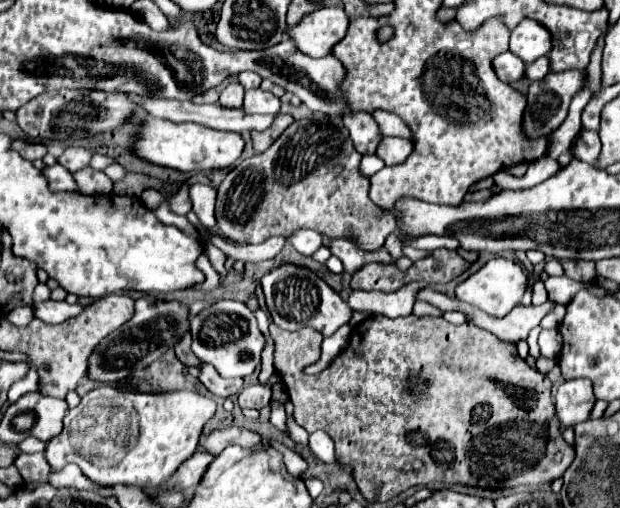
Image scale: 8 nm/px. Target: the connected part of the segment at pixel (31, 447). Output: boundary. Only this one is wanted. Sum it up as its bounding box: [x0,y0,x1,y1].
[19,437,45,453]

